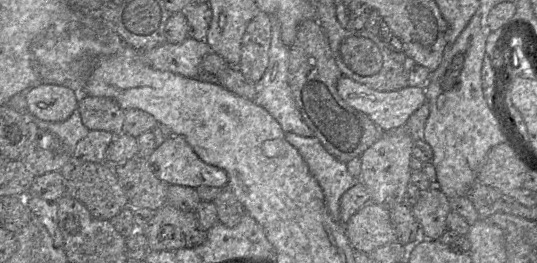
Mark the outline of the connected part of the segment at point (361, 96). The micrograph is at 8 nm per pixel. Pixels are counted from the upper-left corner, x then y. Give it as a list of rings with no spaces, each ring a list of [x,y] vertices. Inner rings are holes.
[[[343,75],[337,82],[337,92],[349,106],[367,115],[383,132],[404,128],[408,118],[426,102],[424,86],[380,92]]]

